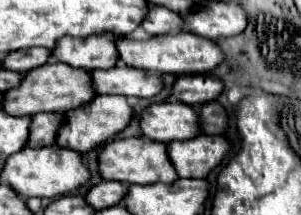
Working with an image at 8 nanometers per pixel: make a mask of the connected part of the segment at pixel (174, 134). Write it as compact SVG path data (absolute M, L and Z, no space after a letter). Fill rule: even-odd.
M183 102L153 104L141 114L143 136L157 142L189 140L201 134L199 112Z

